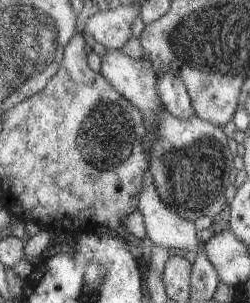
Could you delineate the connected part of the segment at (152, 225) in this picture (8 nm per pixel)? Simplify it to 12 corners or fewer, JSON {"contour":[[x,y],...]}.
{"contour":[[150,174],[137,201],[154,245],[203,253],[193,222],[162,203]]}

